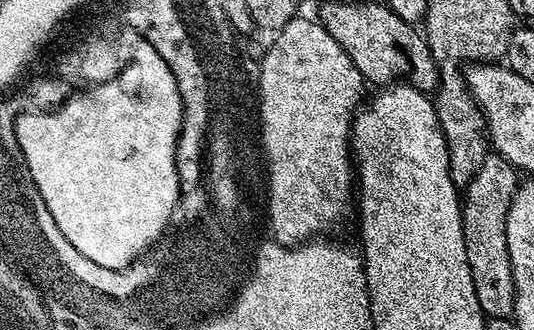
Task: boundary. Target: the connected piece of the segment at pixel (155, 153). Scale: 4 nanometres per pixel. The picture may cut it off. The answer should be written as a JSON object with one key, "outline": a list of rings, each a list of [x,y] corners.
{"outline":[[[147,44],[140,45],[138,57],[126,68],[122,76],[98,82],[89,85],[87,90],[81,91],[65,109],[61,110],[60,117],[36,116],[28,113],[17,119],[16,127],[19,131],[19,142],[24,142],[24,151],[28,153],[28,162],[32,162],[36,183],[48,195],[52,214],[56,214],[56,222],[64,226],[64,234],[72,237],[72,243],[79,245],[80,250],[88,254],[88,258],[96,258],[96,262],[104,262],[104,266],[120,266],[120,262],[128,262],[128,258],[132,258],[132,254],[136,254],[136,250],[140,250],[144,242],[148,242],[148,239],[158,239],[168,230],[172,214],[181,198],[182,191],[176,171],[176,141],[183,120],[183,104],[180,101],[178,84],[175,83],[170,68],[166,66],[161,56],[158,56],[158,52]]]}

